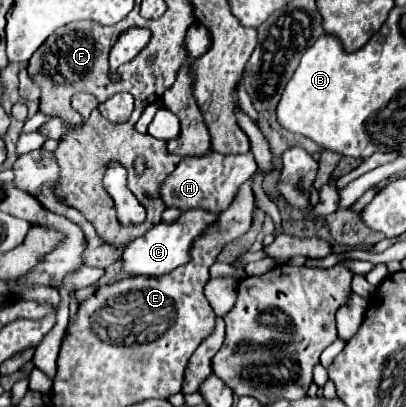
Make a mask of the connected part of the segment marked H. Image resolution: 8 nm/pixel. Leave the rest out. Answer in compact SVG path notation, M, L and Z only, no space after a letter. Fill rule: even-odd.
M208 153L202 157L184 157L178 167L164 179L160 187L160 195L166 207L180 209L182 213L190 209L204 209L214 211L220 215L224 209L230 207L238 187L248 181L258 171L252 153L244 155L222 155L222 153Z

